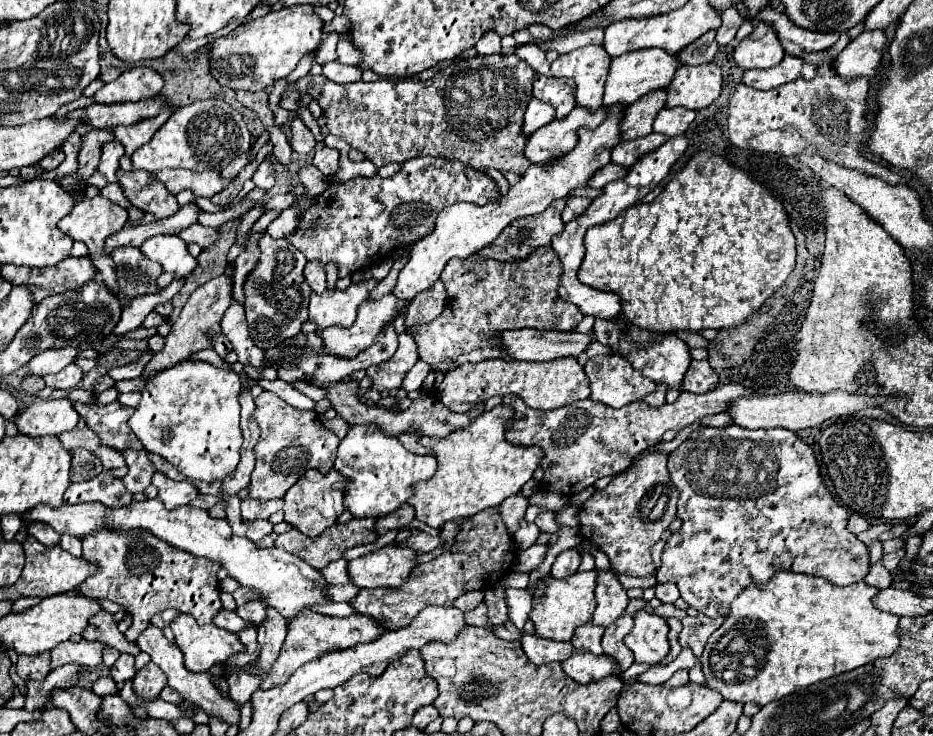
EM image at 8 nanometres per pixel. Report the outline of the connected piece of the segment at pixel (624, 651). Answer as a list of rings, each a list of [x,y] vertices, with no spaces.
[[[630,598],[624,616],[618,618],[612,626],[608,626],[606,632],[604,632],[604,636],[602,636],[602,648],[604,648],[604,652],[620,662],[620,666],[622,666],[620,670],[622,670],[622,672],[634,662],[632,652],[630,652],[628,646],[624,644],[624,636],[628,636],[630,630],[632,630],[634,614],[636,614],[638,610],[644,610],[646,606],[648,606],[648,602],[646,602],[644,598]]]

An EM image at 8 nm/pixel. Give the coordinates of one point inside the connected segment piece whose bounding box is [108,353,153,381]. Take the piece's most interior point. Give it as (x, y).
(132, 370)

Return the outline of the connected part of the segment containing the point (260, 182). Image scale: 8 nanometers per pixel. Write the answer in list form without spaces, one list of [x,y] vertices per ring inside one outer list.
[[[270,162],[260,164],[260,168],[252,176],[252,182],[256,188],[262,188],[262,190],[270,190],[274,186],[274,174],[272,174]]]

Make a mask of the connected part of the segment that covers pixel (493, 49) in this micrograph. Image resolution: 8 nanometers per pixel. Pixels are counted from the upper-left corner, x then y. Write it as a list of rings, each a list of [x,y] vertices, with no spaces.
[[[489,31],[476,43],[475,48],[480,55],[500,53],[502,50],[501,37],[494,31]]]

